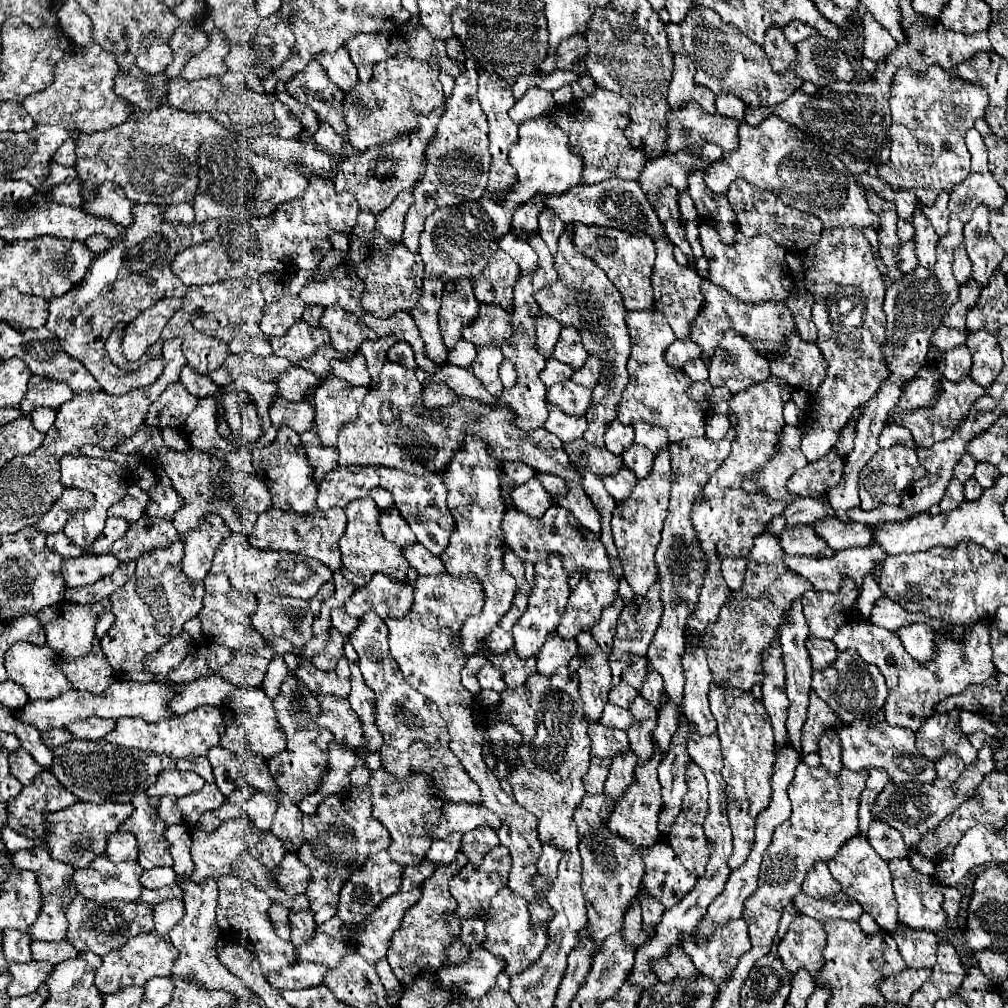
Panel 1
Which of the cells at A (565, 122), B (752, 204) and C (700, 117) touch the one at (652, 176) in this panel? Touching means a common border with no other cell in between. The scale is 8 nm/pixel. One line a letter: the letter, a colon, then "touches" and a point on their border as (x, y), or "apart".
A: touches (641, 169)
B: apart
C: touches (681, 150)

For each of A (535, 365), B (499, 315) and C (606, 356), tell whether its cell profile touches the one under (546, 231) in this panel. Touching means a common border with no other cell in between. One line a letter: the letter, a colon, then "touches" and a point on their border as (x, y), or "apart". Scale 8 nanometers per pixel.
A: touches (546, 245)
B: apart
C: touches (559, 241)

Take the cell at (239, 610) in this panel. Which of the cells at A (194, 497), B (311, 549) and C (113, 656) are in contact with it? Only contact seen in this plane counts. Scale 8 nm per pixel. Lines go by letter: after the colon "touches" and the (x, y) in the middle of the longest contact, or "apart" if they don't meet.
A: apart
B: apart
C: touches (202, 598)

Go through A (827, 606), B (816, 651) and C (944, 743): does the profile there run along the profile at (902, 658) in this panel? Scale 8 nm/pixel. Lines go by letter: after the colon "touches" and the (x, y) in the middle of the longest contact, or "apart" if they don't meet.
A: touches (838, 626)
B: touches (833, 644)
C: touches (924, 720)

